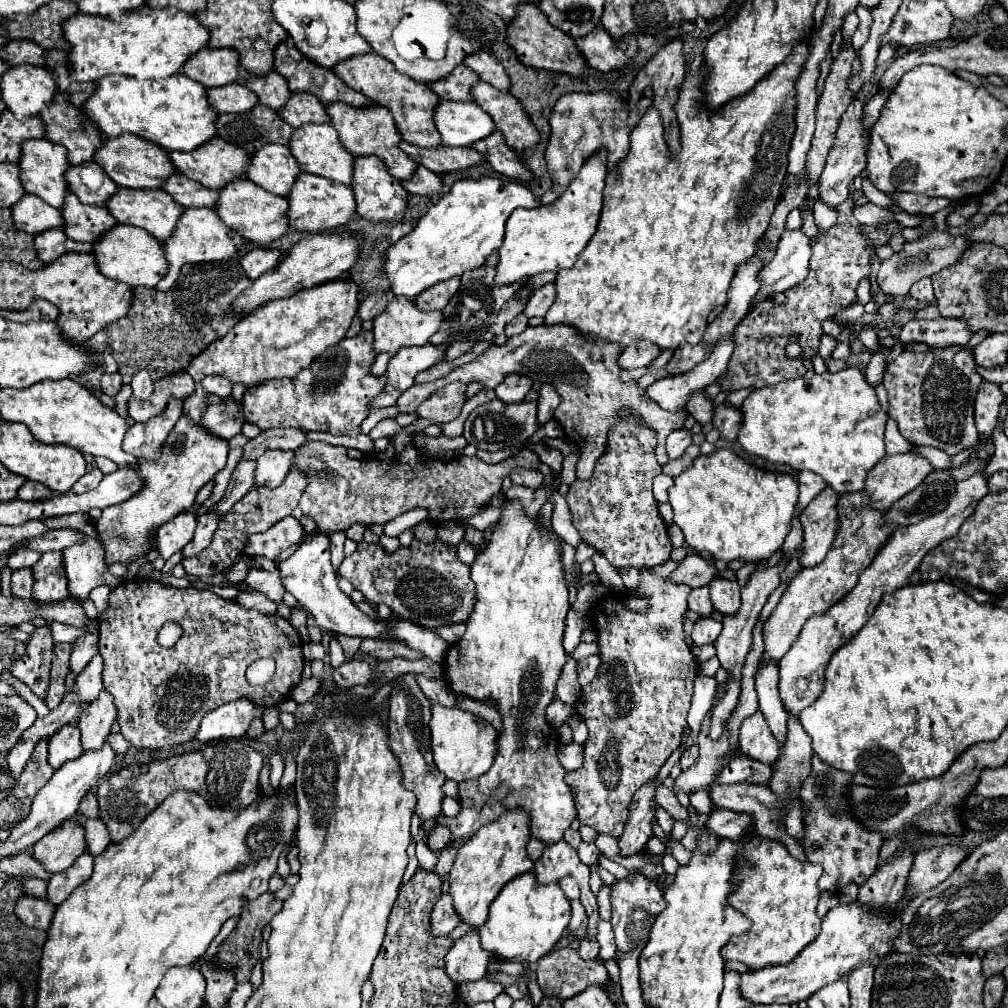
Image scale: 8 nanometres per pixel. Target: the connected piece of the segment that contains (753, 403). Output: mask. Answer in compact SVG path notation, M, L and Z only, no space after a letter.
M847 367L839 373L813 375L811 379L789 379L779 385L757 389L743 401L741 411L743 427L739 431L739 443L745 449L745 453L787 467L809 469L821 475L837 493L861 491L865 487L867 473L885 455L883 433L887 425L887 413L877 401L875 387L869 385L865 375L855 367Z

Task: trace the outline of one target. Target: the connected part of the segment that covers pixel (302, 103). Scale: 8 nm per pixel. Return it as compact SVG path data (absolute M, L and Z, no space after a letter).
M291 93L287 105L283 105L277 115L291 127L299 127L303 123L329 123L325 105L311 93Z

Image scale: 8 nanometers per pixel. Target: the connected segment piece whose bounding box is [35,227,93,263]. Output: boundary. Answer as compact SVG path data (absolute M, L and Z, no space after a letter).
M59 227L35 235L35 251L43 263L51 263L67 251L91 253L91 249L93 249L91 243L75 243L75 241L67 239L63 229L59 229Z

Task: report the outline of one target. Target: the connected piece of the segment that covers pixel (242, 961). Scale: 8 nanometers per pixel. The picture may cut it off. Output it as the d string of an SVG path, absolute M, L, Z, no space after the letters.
M263 893L259 899L245 905L243 913L239 915L239 921L235 929L229 933L229 937L219 945L219 951L215 955L215 969L217 971L231 971L235 975L237 983L247 983L249 975L253 971L253 965L259 961L259 945L261 945L261 931L271 921L275 913L283 909L283 901L275 899L273 893Z

